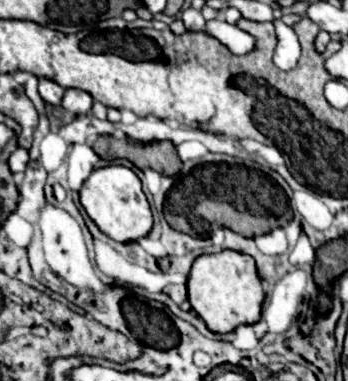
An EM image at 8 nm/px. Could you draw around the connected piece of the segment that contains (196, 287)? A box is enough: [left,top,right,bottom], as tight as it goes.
[187,250,263,334]

